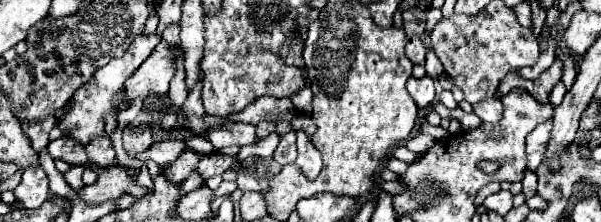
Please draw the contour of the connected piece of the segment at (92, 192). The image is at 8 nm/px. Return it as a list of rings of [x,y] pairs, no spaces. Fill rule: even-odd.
[[[114,165],[108,169],[102,169],[98,173],[98,181],[94,185],[86,185],[80,191],[80,197],[86,203],[98,205],[104,203],[108,199],[118,199],[120,195],[132,195],[132,197],[144,197],[148,195],[152,189],[146,189],[142,185],[136,183],[136,179],[132,177],[132,173],[128,173],[124,167]]]

